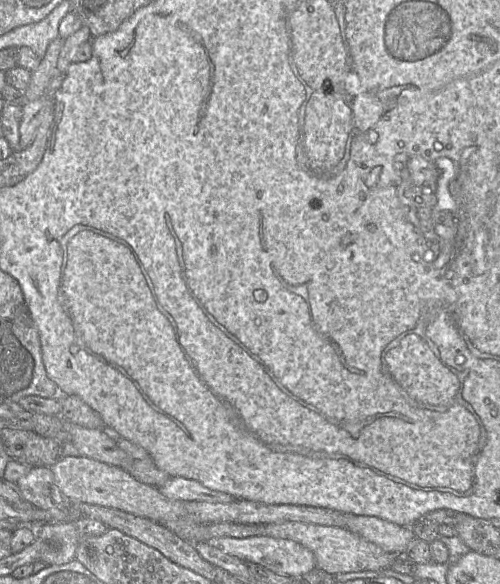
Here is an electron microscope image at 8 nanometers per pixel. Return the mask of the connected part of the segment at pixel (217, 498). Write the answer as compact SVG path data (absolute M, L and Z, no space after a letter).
M171 477L163 486L158 488L160 493L169 499L186 502L232 503L239 501L233 496L211 490L200 482L183 477Z

